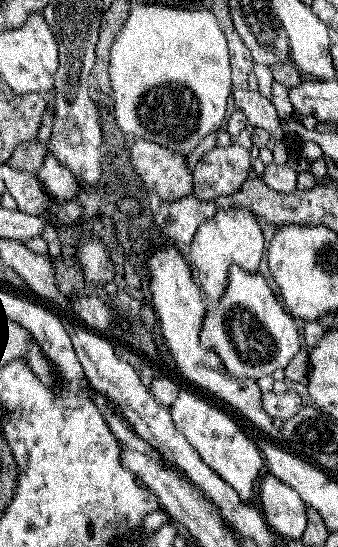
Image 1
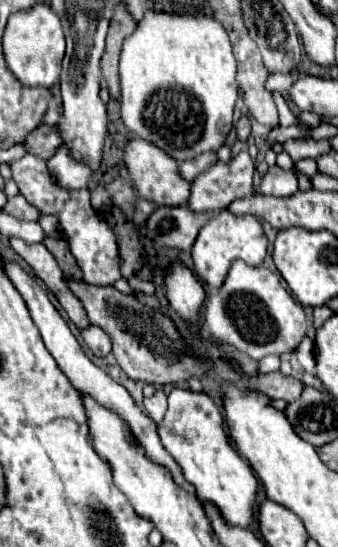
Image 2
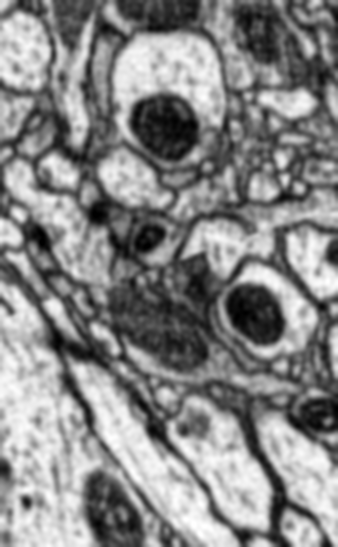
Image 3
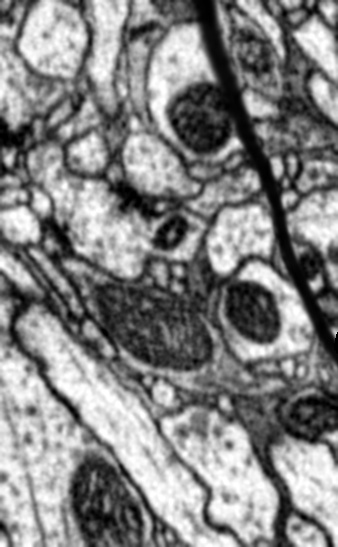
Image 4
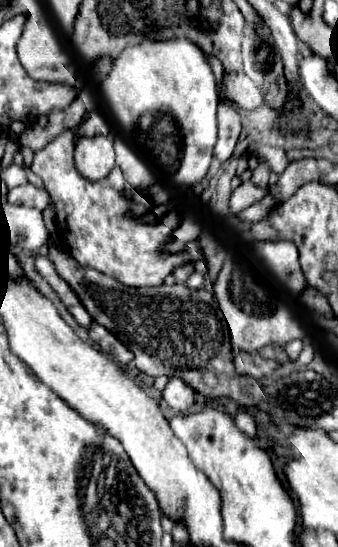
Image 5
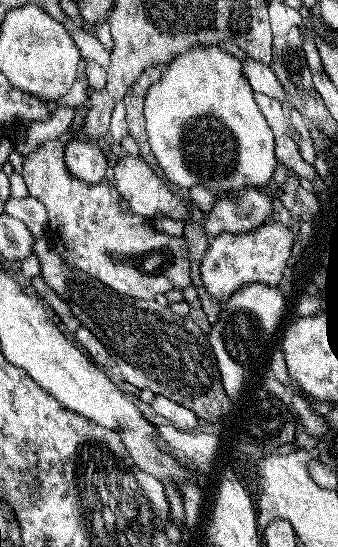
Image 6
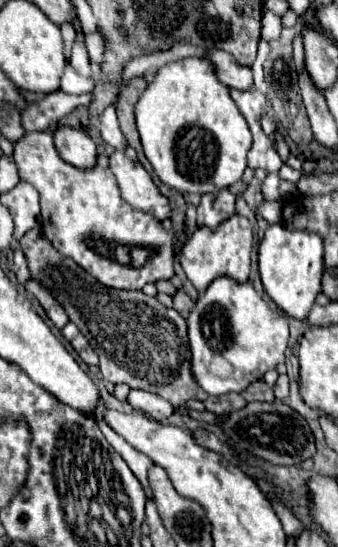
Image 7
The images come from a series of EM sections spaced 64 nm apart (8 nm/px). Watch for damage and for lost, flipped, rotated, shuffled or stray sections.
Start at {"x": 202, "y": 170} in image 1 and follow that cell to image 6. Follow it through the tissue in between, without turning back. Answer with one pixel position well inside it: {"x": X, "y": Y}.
{"x": 234, "y": 214}

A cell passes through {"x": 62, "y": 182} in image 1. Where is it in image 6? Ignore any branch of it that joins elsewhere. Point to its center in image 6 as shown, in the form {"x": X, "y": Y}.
{"x": 85, "y": 162}

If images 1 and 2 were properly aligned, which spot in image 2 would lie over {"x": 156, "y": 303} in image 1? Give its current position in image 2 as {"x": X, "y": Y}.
{"x": 162, "y": 294}

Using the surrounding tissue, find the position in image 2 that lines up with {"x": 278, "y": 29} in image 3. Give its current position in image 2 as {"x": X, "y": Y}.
{"x": 291, "y": 24}

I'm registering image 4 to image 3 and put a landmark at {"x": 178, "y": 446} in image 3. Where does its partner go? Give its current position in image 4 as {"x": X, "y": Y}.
{"x": 176, "y": 446}

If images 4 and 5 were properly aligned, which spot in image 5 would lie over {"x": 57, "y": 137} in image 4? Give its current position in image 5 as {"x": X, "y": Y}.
{"x": 65, "y": 139}

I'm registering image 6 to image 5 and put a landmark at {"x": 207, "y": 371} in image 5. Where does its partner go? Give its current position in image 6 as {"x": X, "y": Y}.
{"x": 206, "y": 399}

